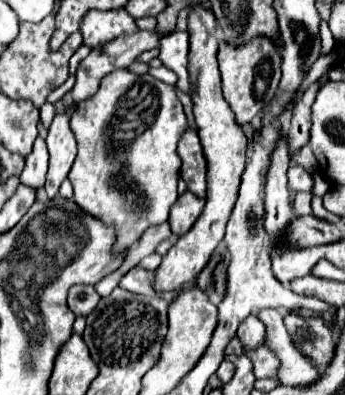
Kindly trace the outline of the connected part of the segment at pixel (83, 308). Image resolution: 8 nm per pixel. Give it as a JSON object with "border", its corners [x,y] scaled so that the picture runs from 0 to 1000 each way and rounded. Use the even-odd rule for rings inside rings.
{"border":[[[212,724],[200,734],[200,780],[223,800],[252,800],[287,770],[293,749],[275,739],[270,724]]]}

